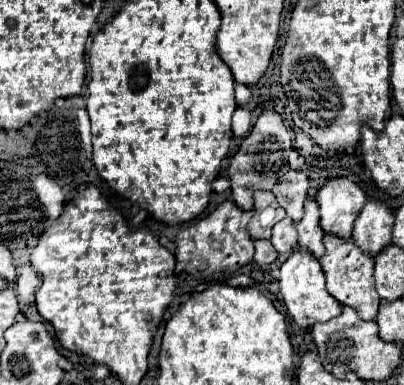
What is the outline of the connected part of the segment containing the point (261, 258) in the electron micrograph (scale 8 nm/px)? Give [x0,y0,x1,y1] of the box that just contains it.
[254,239,278,269]

